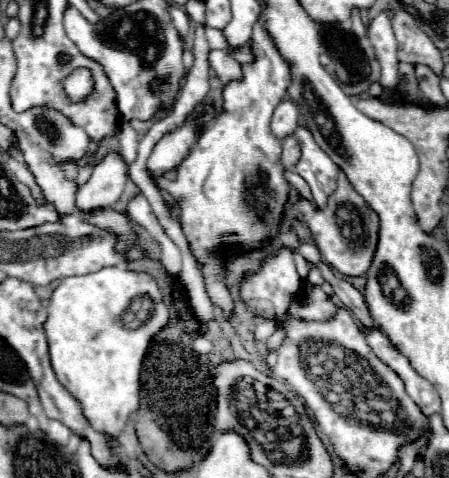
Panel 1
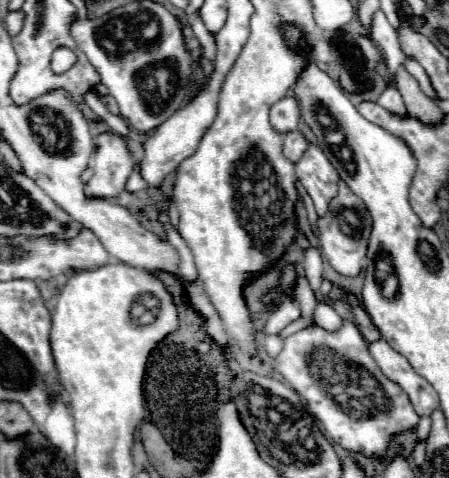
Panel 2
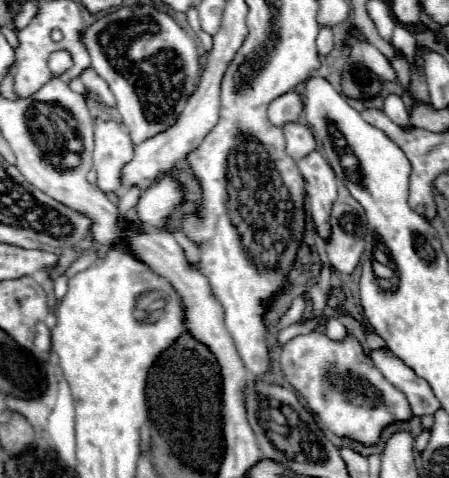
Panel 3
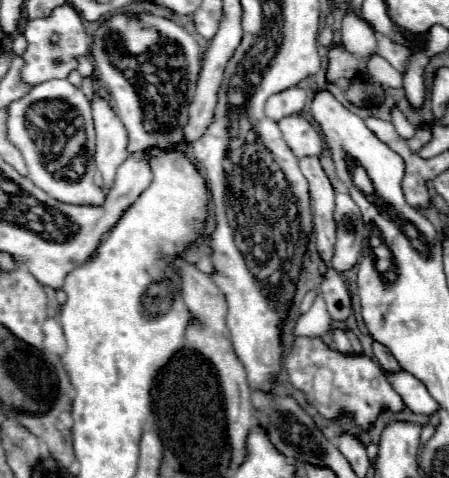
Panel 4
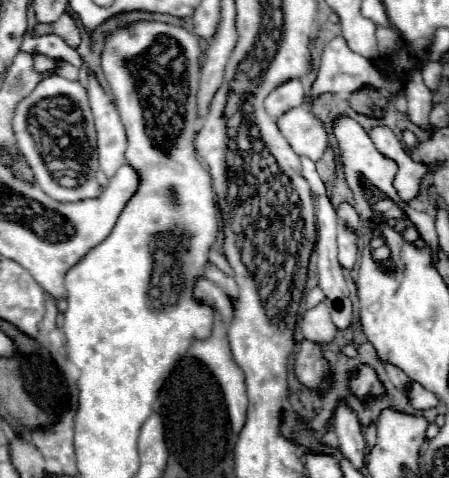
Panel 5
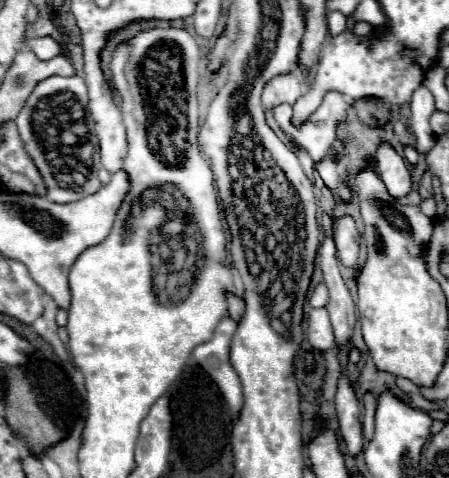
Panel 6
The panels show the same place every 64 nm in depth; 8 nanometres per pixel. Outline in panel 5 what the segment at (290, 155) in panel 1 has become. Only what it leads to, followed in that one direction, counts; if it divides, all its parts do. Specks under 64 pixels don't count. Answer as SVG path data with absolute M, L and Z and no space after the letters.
M294 108L284 112L276 124L298 156L308 156L316 162L328 148L328 130L312 112L298 112L298 108Z

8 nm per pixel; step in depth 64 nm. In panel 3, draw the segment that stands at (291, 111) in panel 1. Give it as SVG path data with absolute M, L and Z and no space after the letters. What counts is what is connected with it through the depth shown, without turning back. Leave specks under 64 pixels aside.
M290 90L284 96L278 96L276 100L272 100L272 104L268 106L268 118L274 126L282 126L284 122L298 120L302 110L304 110L302 94Z

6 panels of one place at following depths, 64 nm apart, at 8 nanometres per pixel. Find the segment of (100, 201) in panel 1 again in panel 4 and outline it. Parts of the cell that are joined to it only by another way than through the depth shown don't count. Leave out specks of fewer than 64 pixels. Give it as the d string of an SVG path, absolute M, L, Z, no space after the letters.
M94 92L92 96L92 114L94 114L94 126L96 126L94 162L104 176L104 188L110 188L114 182L116 168L130 156L126 152L128 136L126 136L124 124L120 122L116 112L110 108L108 100L102 98L98 92Z

